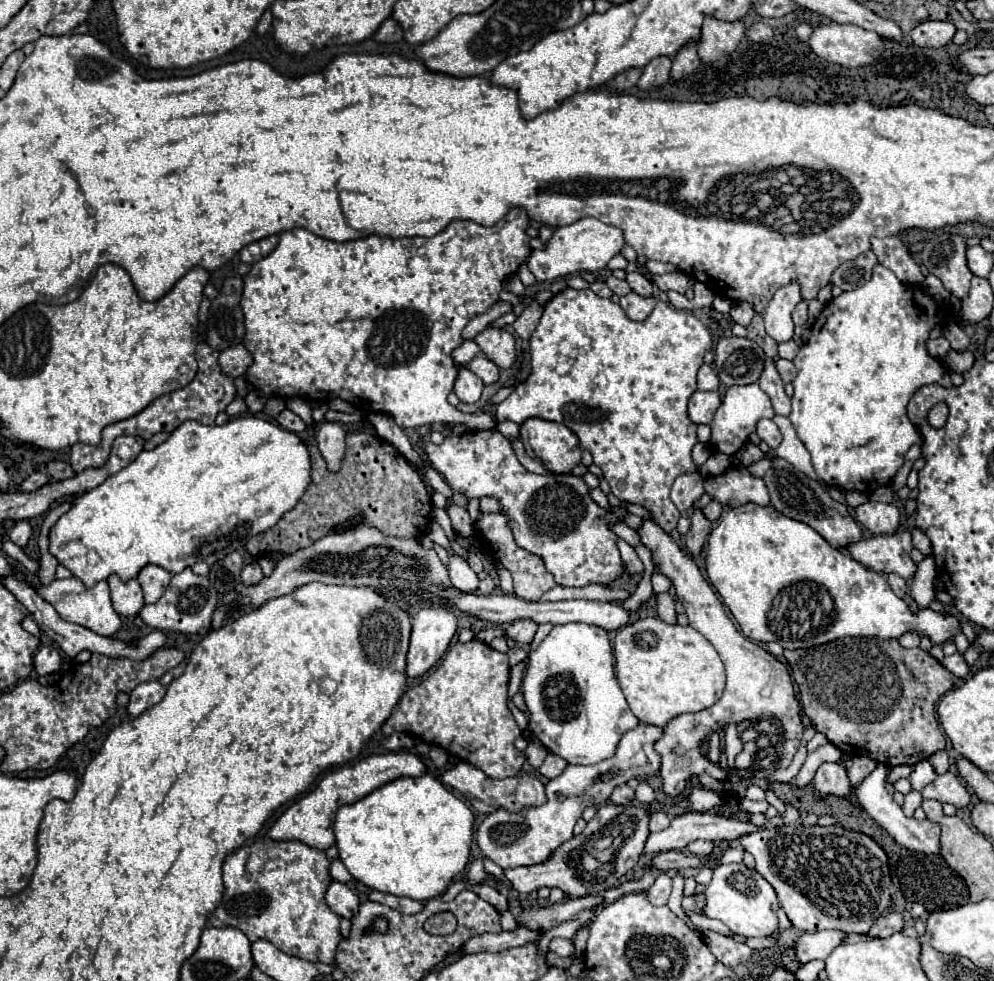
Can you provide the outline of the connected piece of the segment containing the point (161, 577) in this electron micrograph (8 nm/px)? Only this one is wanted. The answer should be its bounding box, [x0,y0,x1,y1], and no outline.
[138,564,170,604]

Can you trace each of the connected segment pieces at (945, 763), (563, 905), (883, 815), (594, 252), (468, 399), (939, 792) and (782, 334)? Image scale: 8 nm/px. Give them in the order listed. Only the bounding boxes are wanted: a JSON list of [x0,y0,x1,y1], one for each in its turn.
[[928,750,950,774],[516,896,602,934],[854,764,940,854],[528,218,624,282],[454,368,484,404],[922,772,970,808],[764,282,802,342]]

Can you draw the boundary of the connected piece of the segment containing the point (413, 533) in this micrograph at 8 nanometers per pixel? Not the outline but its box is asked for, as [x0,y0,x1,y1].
[248,432,432,558]

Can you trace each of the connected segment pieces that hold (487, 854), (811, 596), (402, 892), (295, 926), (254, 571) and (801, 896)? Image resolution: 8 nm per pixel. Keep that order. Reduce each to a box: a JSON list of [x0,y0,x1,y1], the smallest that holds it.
[[476,724,664,868],[706,502,960,648],[334,776,472,902],[208,836,342,964],[242,560,264,586],[740,824,892,934]]

